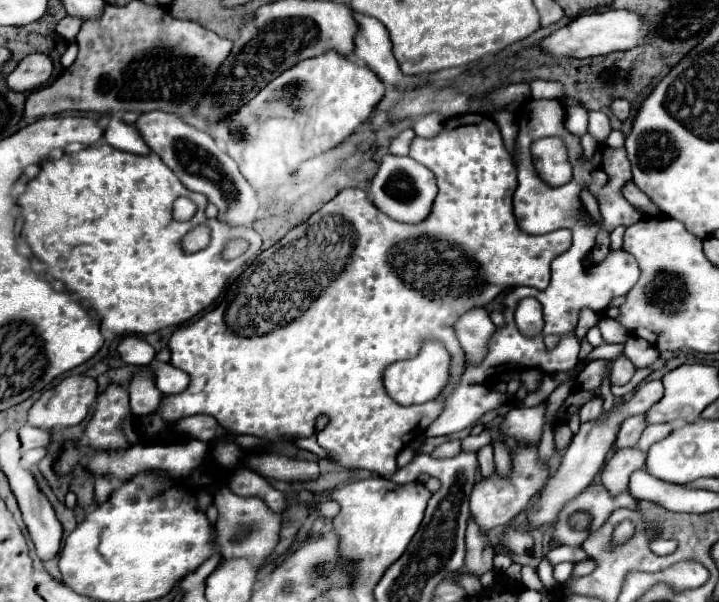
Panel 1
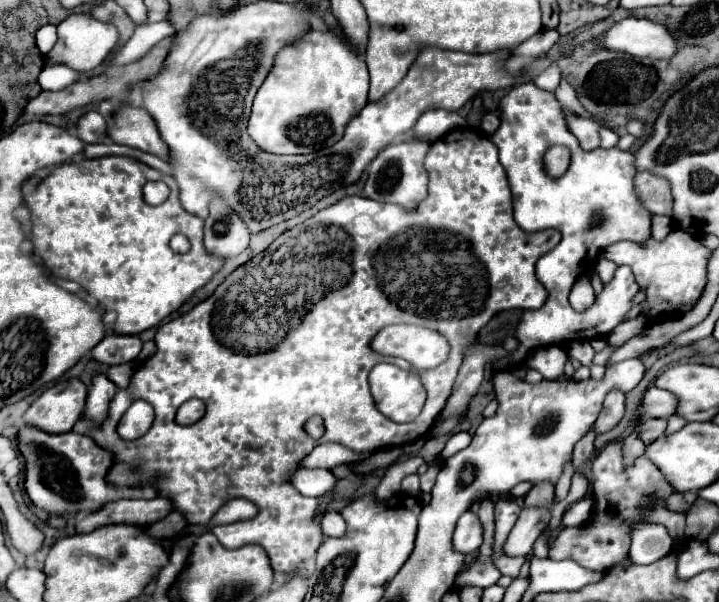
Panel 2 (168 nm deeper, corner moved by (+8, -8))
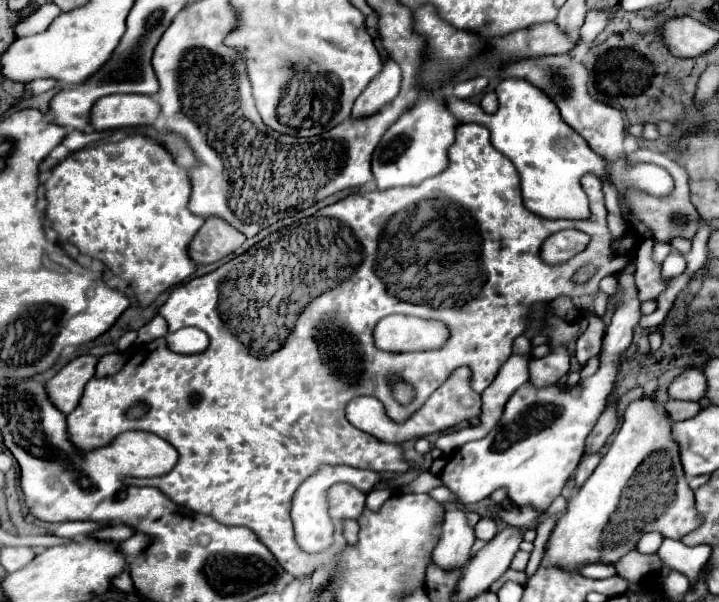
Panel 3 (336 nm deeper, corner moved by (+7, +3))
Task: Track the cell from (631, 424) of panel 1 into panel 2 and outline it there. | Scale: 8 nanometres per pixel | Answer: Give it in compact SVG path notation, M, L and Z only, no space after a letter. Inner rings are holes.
M641 419L641 421L637 423L637 427L639 427L639 439L641 439L645 445L649 445L649 443L653 443L657 437L663 435L663 431L665 431L665 427L667 427L667 421L665 421L665 419Z

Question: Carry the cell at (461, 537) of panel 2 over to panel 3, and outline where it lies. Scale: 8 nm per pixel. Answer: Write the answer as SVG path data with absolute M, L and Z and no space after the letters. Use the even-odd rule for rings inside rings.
M446 508L442 524L442 540L432 552L432 564L442 570L458 570L470 560L470 548L476 540L474 530L466 522L466 514L458 508Z

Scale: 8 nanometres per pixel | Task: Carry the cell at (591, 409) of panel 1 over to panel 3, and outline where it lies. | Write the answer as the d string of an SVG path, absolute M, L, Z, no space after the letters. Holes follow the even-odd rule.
M592 454L592 456L584 456L576 468L576 474L574 474L574 482L576 482L576 488L580 488L588 476L594 472L594 468L598 466L600 462L600 454Z

